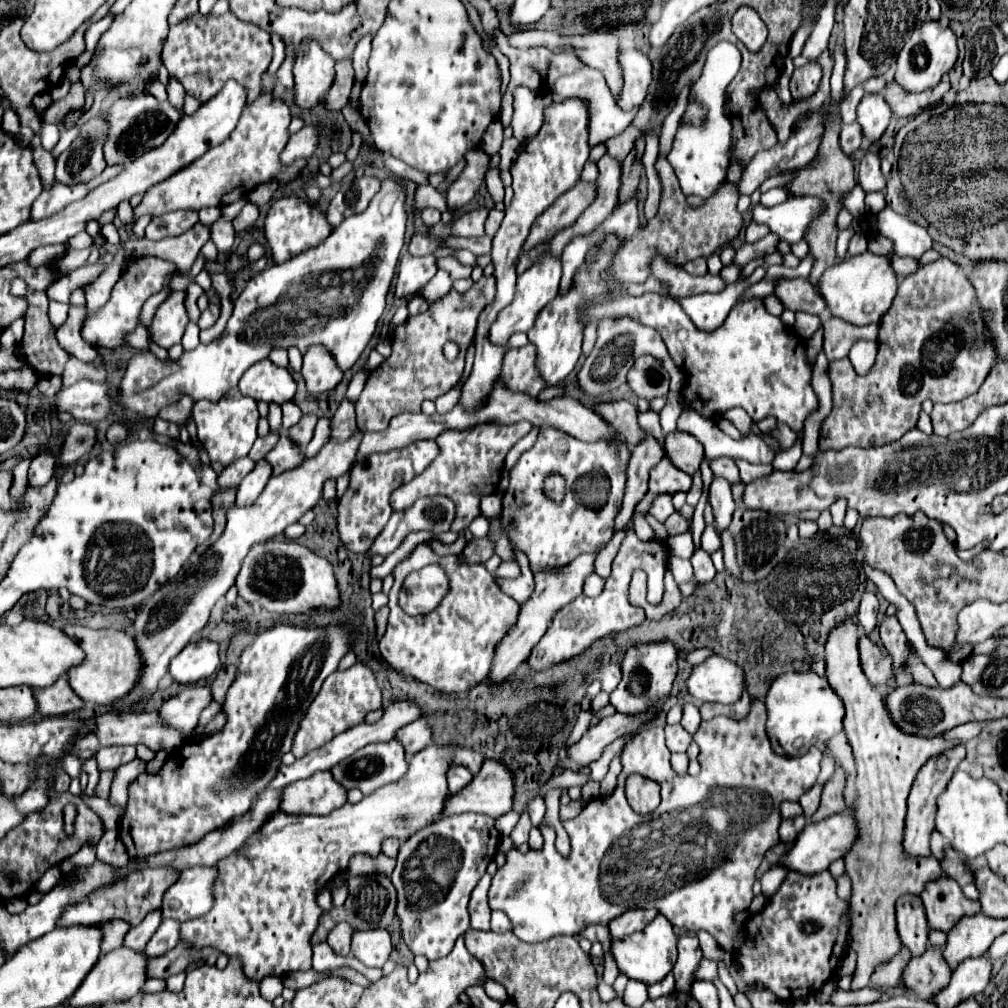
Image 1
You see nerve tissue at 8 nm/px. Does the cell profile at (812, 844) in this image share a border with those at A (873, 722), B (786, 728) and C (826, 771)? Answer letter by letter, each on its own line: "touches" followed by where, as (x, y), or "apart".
A: touches (857, 828)
B: apart
C: apart

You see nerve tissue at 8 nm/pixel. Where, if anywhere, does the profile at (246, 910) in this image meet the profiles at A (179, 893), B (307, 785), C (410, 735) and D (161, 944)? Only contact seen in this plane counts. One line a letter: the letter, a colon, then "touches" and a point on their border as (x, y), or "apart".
A: touches (212, 900)
B: touches (311, 814)
C: touches (420, 750)
D: touches (179, 932)

